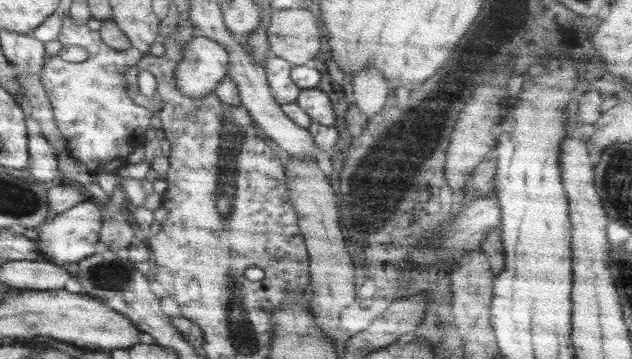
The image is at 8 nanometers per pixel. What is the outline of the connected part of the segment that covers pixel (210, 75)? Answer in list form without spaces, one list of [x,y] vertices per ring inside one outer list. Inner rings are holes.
[[[200,34],[186,42],[182,49],[183,58],[174,74],[177,86],[186,97],[204,97],[227,75],[229,53],[222,44]]]

